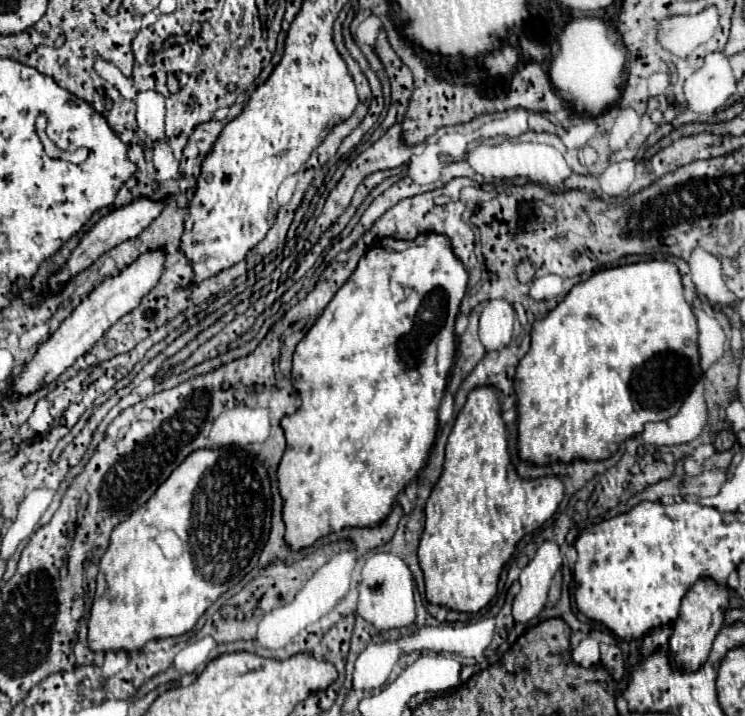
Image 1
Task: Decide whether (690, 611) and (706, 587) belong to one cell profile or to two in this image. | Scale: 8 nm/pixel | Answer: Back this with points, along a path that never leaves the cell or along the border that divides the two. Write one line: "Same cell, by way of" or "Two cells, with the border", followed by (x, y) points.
Same cell, by way of (702, 598)

